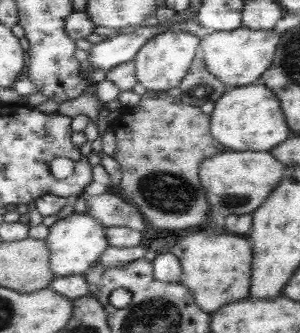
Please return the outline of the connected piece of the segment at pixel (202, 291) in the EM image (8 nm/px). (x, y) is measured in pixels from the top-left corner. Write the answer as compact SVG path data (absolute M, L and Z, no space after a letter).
M190 234L172 248L180 258L184 274L181 284L194 290L194 302L202 310L214 312L216 308L246 298L250 286L250 244L238 236L226 234Z

